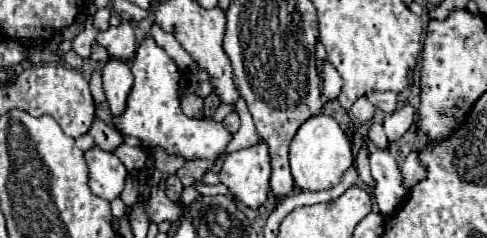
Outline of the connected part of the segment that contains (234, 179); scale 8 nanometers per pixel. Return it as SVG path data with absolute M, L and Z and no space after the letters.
M264 142L258 146L238 150L226 156L220 182L232 192L232 196L244 206L258 210L270 190L270 156Z

